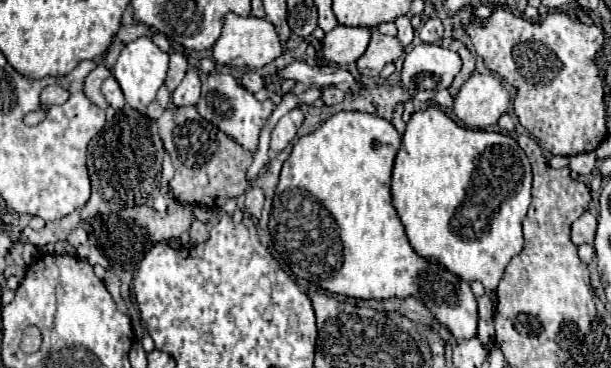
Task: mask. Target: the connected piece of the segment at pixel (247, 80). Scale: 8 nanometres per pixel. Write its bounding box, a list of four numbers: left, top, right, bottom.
[241,71,265,93]

